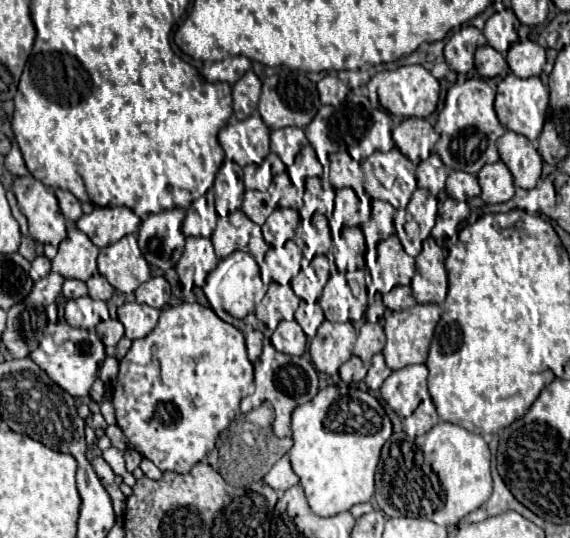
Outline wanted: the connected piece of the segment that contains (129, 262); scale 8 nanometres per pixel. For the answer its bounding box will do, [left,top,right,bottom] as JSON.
[98,235,152,293]

